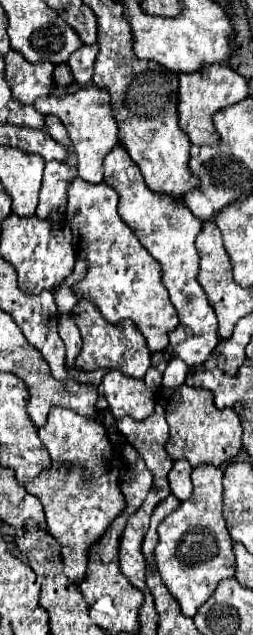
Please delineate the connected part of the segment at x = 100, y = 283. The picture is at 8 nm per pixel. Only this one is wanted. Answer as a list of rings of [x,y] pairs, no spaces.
[[[76,176],[68,186],[66,216],[74,236],[74,250],[78,258],[86,260],[86,274],[82,282],[76,282],[74,294],[78,294],[78,300],[88,298],[96,304],[112,324],[132,320],[144,334],[150,352],[158,352],[168,346],[168,332],[178,326],[178,314],[160,280],[158,262],[120,220],[116,206],[118,194],[106,184],[94,186]]]

